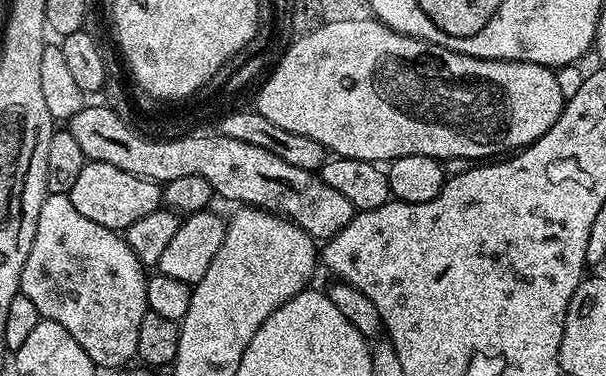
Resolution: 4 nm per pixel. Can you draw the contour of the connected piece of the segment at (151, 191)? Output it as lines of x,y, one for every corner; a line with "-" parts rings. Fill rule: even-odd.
88,161
73,184
70,196
77,213
89,217
89,221
97,221
97,225
105,225
110,231
123,233
133,221
141,221
141,217
160,210
163,187
151,179
125,173
125,169
117,169
117,165

